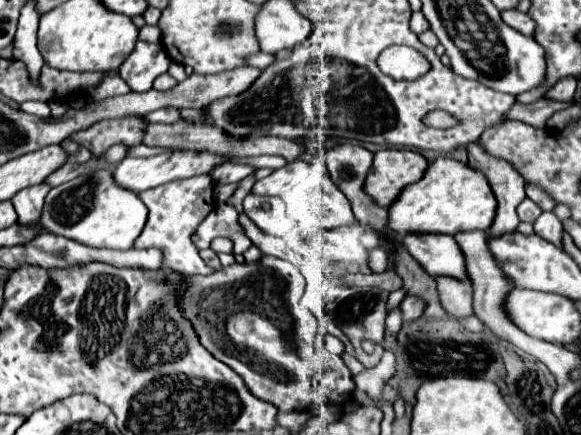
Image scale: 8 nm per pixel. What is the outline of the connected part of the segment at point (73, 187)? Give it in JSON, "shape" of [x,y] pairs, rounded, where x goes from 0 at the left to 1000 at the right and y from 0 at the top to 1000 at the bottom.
{"shape":[[[162,398],[117,416],[103,430],[93,430],[76,467],[69,499],[69,522],[103,545],[155,563],[155,568],[186,568],[186,572],[224,572],[234,545],[244,536],[251,513],[255,480],[241,453],[227,439],[200,430],[193,398]]]}

